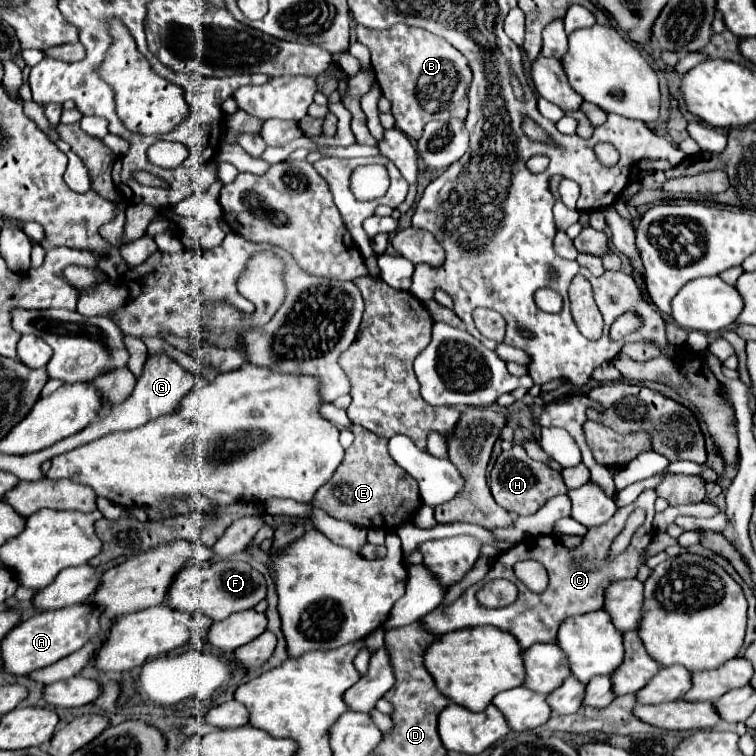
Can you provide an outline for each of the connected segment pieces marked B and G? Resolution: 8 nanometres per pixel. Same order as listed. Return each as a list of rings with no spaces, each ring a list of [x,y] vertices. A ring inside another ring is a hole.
[[[397,24],[397,26],[393,26],[393,30],[385,30],[385,32],[373,32],[373,30],[369,30],[369,28],[365,28],[365,26],[357,26],[357,42],[361,42],[363,46],[367,46],[369,50],[371,50],[371,66],[373,66],[373,70],[375,70],[375,78],[377,78],[377,82],[379,82],[379,86],[381,86],[381,92],[383,92],[383,96],[387,98],[387,100],[391,100],[391,114],[395,116],[395,126],[403,132],[403,134],[407,134],[409,138],[413,138],[413,140],[419,140],[421,138],[421,134],[423,134],[423,126],[427,124],[427,122],[431,122],[431,120],[443,120],[443,118],[455,118],[457,116],[457,108],[463,104],[463,108],[465,108],[465,100],[467,100],[467,92],[469,92],[469,84],[471,84],[471,70],[469,70],[469,64],[465,62],[465,56],[461,54],[461,52],[457,52],[449,42],[443,42],[443,38],[437,38],[435,34],[429,34],[427,30],[421,30],[421,28],[411,28],[411,26],[407,26],[407,24]]]
[[[161,352],[161,354],[155,354],[155,356],[151,356],[151,358],[145,362],[145,372],[143,372],[143,376],[137,378],[135,390],[131,392],[131,396],[129,396],[123,404],[115,406],[109,414],[105,414],[105,416],[101,416],[99,420],[91,422],[85,430],[81,430],[81,432],[69,436],[69,438],[57,442],[55,446],[47,448],[47,454],[49,454],[49,458],[53,458],[53,456],[57,456],[57,454],[61,454],[61,452],[67,452],[67,450],[73,450],[73,448],[77,448],[77,446],[83,446],[83,444],[87,444],[87,442],[91,442],[91,440],[97,440],[97,438],[101,438],[101,436],[105,436],[105,434],[109,434],[109,432],[133,430],[133,428],[139,428],[139,426],[151,422],[153,418],[173,414],[173,412],[179,410],[181,400],[191,392],[193,384],[195,384],[195,376],[193,376],[189,370],[181,368],[173,358],[169,358],[169,356],[163,354],[163,352]]]

